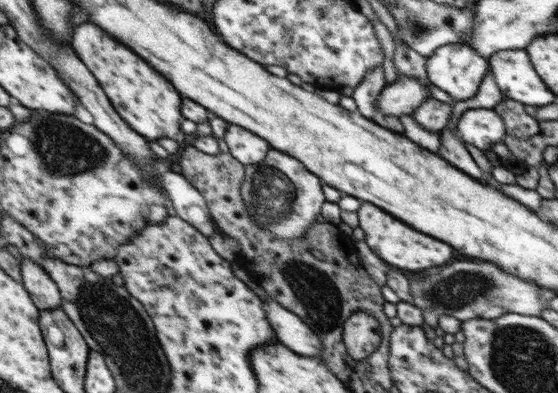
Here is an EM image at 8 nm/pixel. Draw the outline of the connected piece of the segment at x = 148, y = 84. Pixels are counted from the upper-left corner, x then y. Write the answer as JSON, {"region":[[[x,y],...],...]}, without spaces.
{"region":[[[93,23],[79,25],[73,33],[71,45],[79,59],[85,59],[85,65],[101,83],[101,89],[107,93],[111,105],[133,127],[133,131],[147,139],[173,139],[179,133],[181,95],[171,83],[167,83],[165,77],[149,67],[149,63],[145,63],[139,55],[135,55],[131,49],[113,39],[113,35],[107,35]]]}

